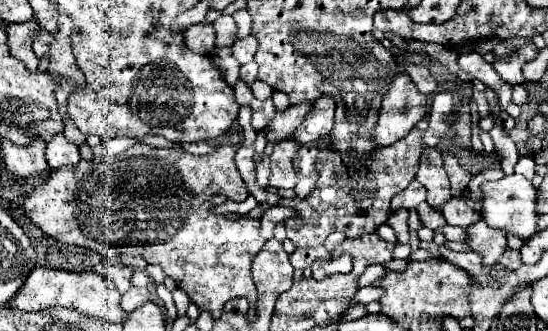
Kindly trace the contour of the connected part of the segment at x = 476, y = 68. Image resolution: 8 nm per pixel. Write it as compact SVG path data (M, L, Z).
M472 52L466 55L459 55L457 59L460 69L472 75L475 79L479 79L487 87L491 87L497 97L499 97L499 103L503 107L507 107L507 103L511 101L511 85L505 83L492 65L485 61L483 56L477 52Z

